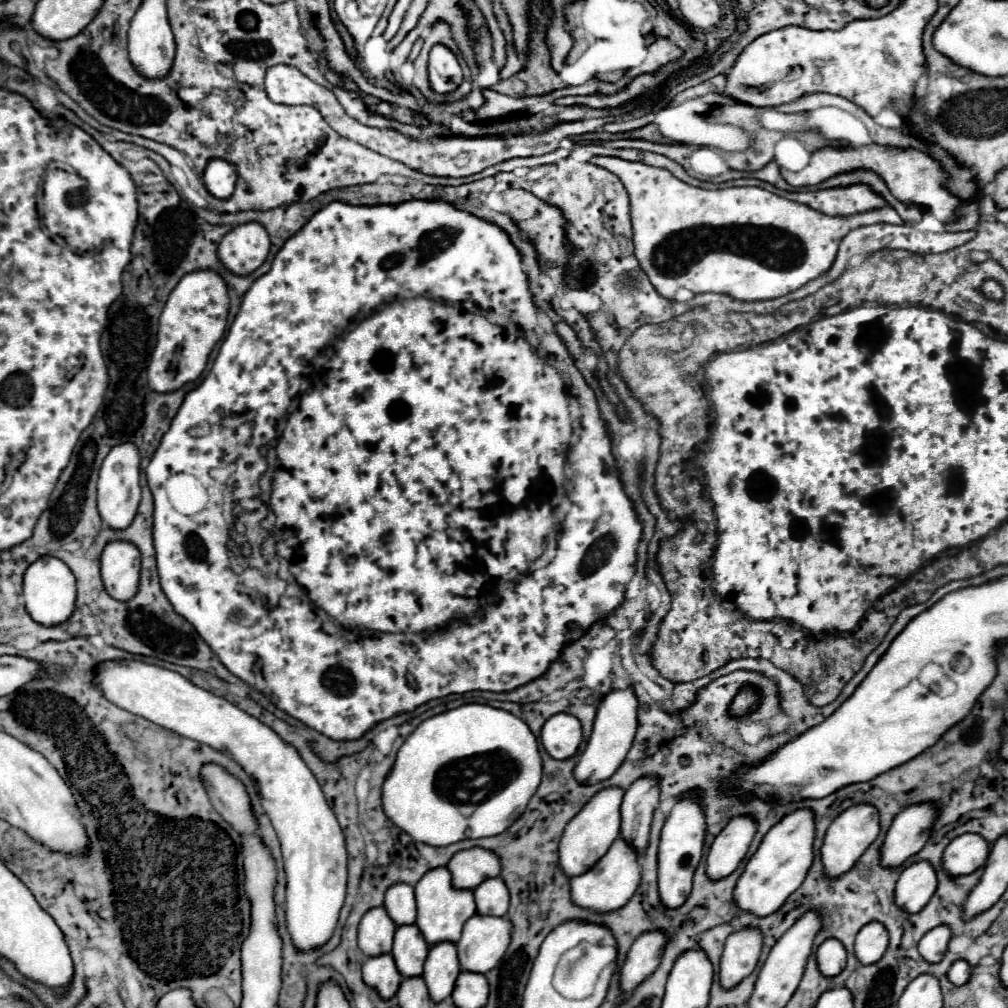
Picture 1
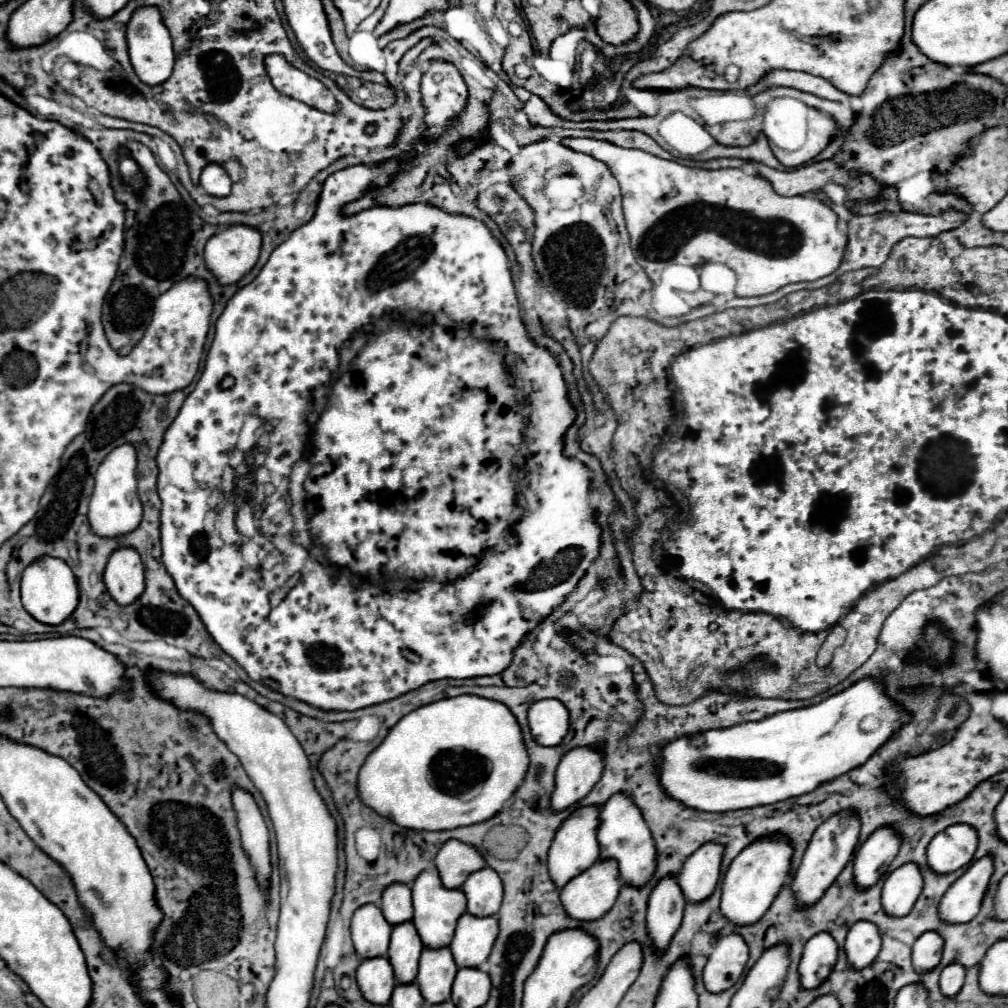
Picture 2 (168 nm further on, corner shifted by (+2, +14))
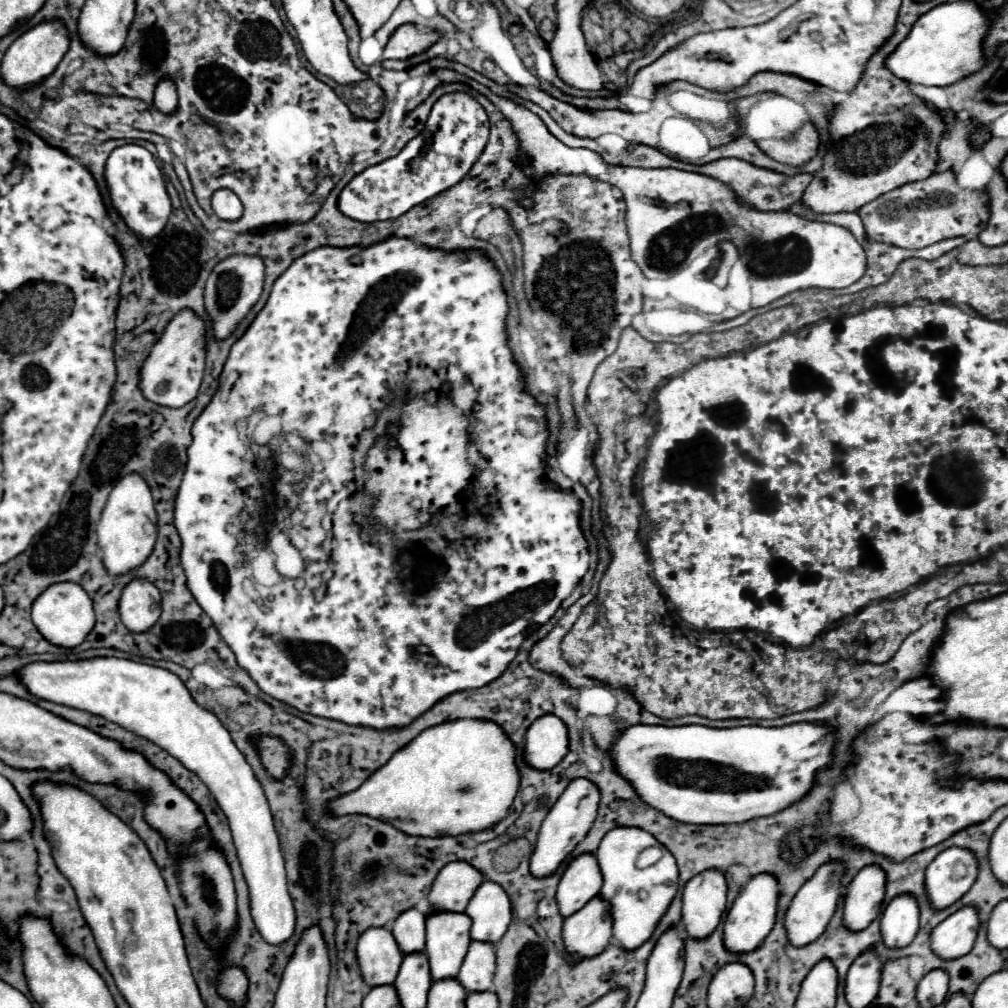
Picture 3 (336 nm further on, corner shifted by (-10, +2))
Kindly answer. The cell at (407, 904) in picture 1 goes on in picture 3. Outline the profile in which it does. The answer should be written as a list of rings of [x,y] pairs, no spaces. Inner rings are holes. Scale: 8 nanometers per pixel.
[[[410,908],[400,914],[400,918],[396,918],[396,922],[392,924],[392,936],[402,954],[424,952],[424,922],[426,916],[416,908]]]

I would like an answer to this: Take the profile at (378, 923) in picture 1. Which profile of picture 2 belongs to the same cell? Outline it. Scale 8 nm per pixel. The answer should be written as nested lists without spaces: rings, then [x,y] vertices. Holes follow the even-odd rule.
[[[376,904],[360,906],[352,916],[352,942],[362,958],[384,956],[388,952],[392,926],[386,922],[382,910]]]

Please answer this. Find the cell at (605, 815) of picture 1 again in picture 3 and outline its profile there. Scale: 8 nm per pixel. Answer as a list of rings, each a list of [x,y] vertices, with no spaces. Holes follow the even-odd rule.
[[[582,854],[574,858],[558,884],[556,902],[560,914],[568,918],[574,912],[578,912],[588,900],[598,896],[600,886],[602,886],[602,874],[594,854]]]

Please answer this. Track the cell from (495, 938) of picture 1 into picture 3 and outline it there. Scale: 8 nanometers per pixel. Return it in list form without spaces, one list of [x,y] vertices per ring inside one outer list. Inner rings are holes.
[[[472,942],[458,972],[458,982],[466,992],[484,992],[492,988],[496,970],[496,948],[488,942]]]

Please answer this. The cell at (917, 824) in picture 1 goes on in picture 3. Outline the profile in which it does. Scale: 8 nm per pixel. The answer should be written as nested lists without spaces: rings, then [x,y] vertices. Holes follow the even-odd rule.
[[[878,866],[862,868],[844,894],[842,924],[846,930],[860,932],[878,918],[884,900],[886,874]]]

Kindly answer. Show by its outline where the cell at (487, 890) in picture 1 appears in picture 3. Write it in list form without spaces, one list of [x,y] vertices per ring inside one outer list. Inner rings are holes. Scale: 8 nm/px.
[[[482,882],[470,898],[466,914],[472,920],[470,938],[496,944],[510,924],[510,898],[500,884]]]

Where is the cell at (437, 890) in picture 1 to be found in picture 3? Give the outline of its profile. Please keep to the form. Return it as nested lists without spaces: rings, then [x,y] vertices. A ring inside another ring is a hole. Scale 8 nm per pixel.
[[[442,912],[426,918],[426,954],[432,980],[456,978],[470,946],[472,920],[466,914]]]

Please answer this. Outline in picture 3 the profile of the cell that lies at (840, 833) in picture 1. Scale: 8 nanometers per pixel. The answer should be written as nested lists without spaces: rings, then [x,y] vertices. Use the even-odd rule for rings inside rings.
[[[830,862],[820,866],[820,870],[798,890],[798,894],[794,896],[792,904],[788,906],[786,914],[784,914],[784,928],[786,928],[786,936],[788,942],[796,948],[806,946],[810,942],[814,942],[828,926],[834,910],[836,910],[836,902],[840,898],[840,878],[842,878],[844,870],[842,870],[842,862]]]

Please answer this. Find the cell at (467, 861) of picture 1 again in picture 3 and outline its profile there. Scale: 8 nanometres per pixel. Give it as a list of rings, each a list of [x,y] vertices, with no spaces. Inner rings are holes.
[[[458,860],[446,864],[436,876],[436,882],[432,884],[426,914],[464,912],[468,900],[482,882],[482,874],[468,862]]]

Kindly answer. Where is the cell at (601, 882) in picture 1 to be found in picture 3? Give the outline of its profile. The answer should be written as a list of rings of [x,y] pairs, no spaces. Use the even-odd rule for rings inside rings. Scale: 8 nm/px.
[[[592,898],[582,910],[568,916],[562,928],[564,950],[570,962],[580,962],[602,954],[612,938],[610,906],[602,898]]]

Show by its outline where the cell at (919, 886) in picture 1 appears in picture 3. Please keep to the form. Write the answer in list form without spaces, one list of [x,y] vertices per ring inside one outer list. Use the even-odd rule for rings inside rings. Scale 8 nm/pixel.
[[[912,894],[896,896],[882,912],[880,918],[880,934],[882,942],[888,948],[904,948],[908,946],[918,932],[918,902]]]

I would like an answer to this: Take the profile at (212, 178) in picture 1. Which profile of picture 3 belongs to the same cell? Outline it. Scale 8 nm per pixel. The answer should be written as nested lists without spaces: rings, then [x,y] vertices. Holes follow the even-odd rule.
[[[216,190],[212,196],[212,208],[220,220],[232,222],[242,216],[242,202],[230,190]]]

